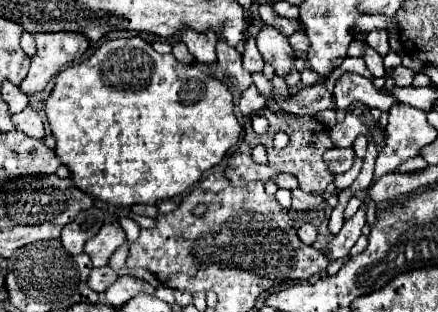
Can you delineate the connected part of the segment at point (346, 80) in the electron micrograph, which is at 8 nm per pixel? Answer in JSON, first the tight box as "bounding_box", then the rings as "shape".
{"bounding_box":[334,73,396,111],"shape":[[[344,73],[336,79],[334,99],[340,109],[346,109],[354,101],[362,101],[370,109],[378,107],[380,111],[388,111],[396,103],[394,97],[384,95],[380,89],[376,89],[370,79],[356,73]]]}

